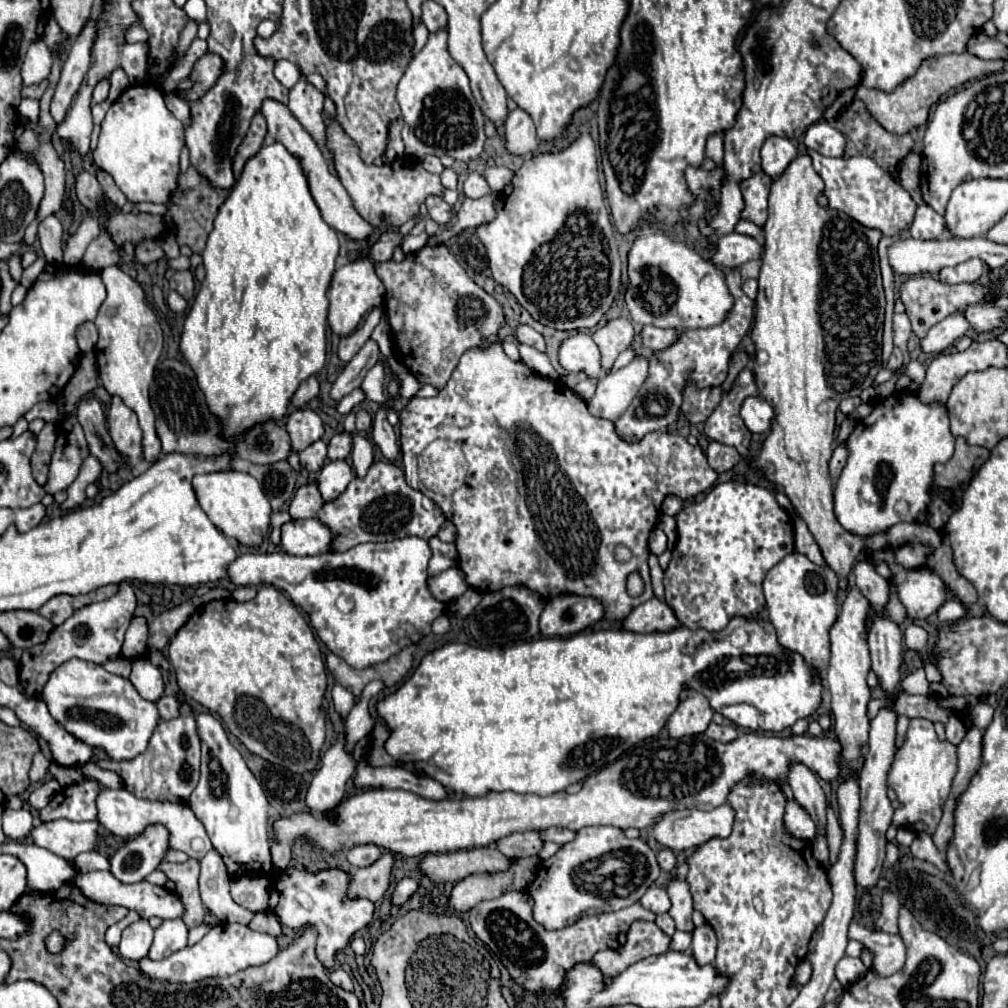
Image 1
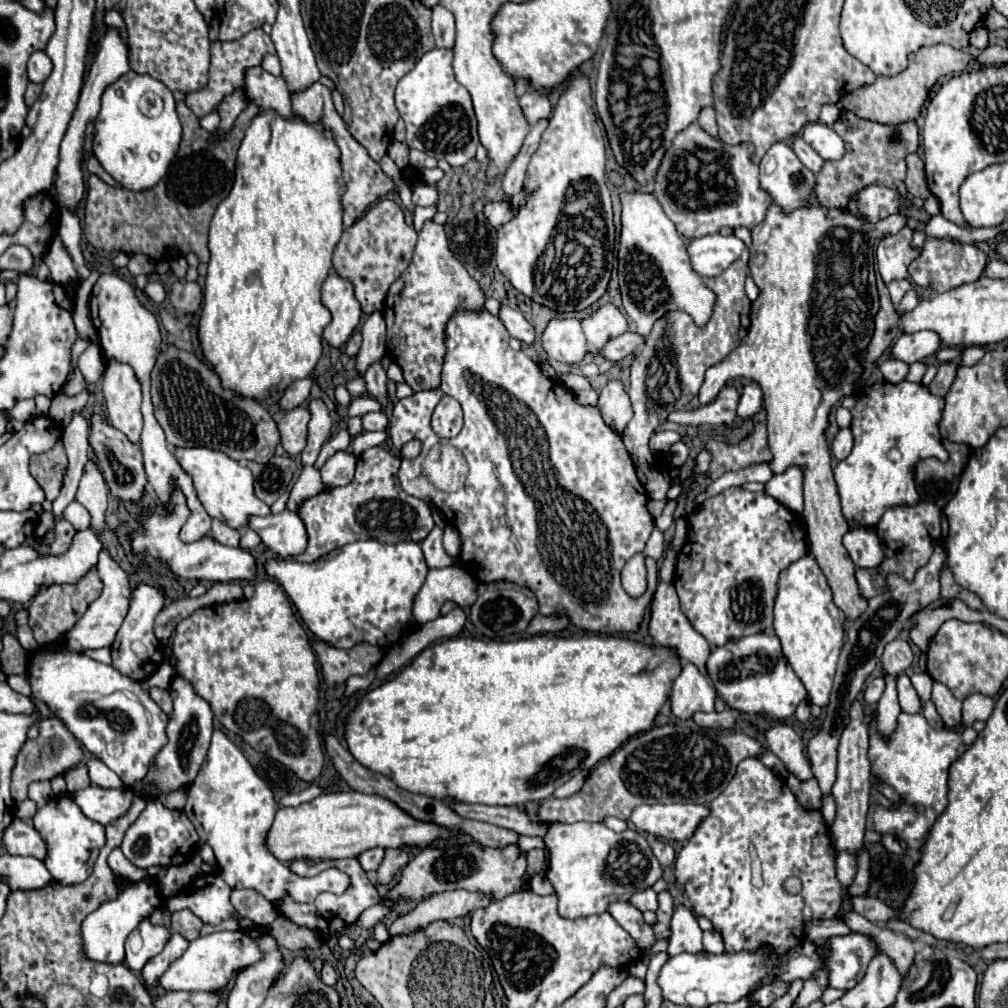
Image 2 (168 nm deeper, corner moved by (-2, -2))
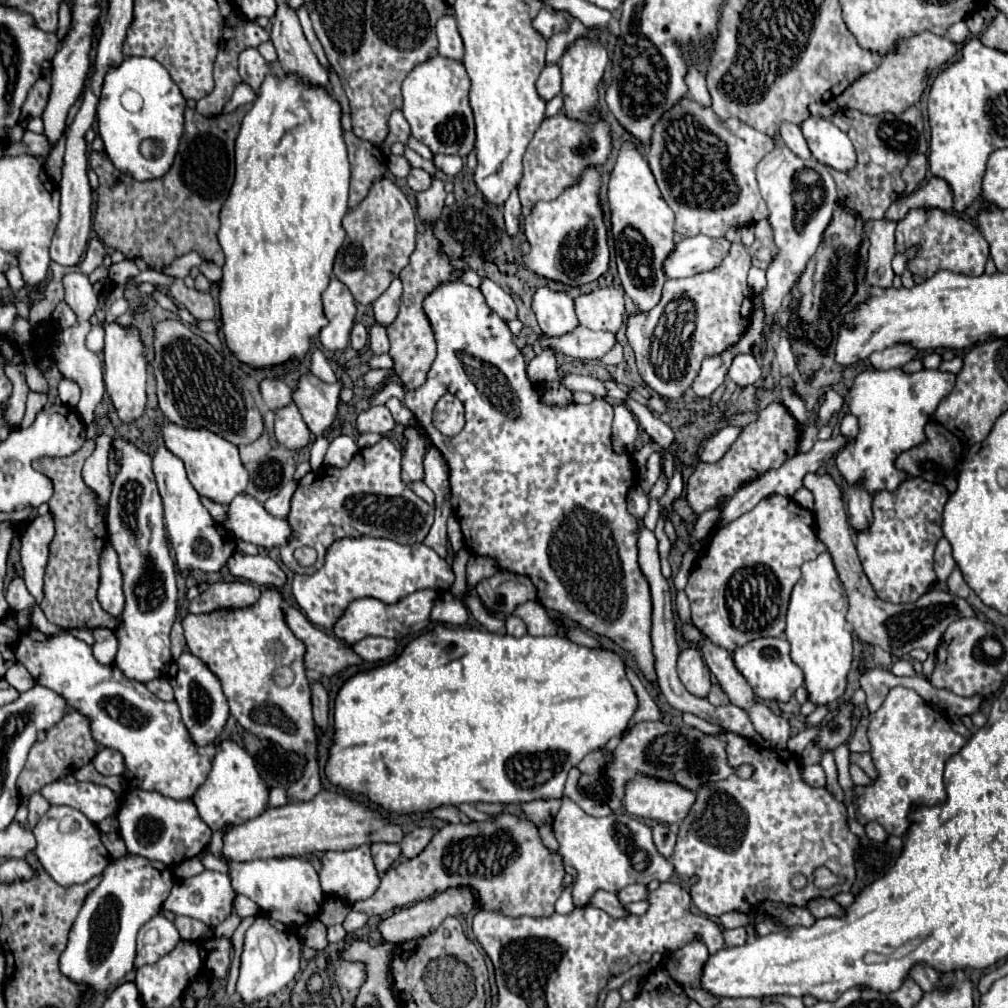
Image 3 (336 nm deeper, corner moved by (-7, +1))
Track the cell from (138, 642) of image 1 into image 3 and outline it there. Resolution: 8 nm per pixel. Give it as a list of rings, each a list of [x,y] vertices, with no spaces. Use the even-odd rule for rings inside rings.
[[[115,438],[113,448],[121,470],[113,480],[113,492],[107,504],[107,528],[109,544],[119,556],[125,594],[123,624],[115,632],[119,638],[115,666],[125,678],[145,684],[169,672],[169,632],[177,618],[177,572],[167,548],[163,502],[155,484],[151,456],[125,438]]]

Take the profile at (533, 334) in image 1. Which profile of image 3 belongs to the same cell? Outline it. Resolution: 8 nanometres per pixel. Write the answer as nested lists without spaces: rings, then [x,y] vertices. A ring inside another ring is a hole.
[[[481,278],[479,290],[481,290],[483,296],[485,296],[485,304],[487,304],[497,316],[501,316],[501,318],[505,318],[505,320],[517,318],[517,306],[515,306],[513,298],[511,298],[501,286],[497,286],[493,280]]]

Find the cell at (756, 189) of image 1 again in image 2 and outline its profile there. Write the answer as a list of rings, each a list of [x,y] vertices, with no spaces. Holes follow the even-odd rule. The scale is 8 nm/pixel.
[[[696,123],[676,135],[656,173],[654,195],[680,235],[696,239],[718,233],[722,227],[754,229],[764,221],[772,197],[760,187],[758,165],[754,165],[750,157],[752,145],[726,145],[712,139]]]

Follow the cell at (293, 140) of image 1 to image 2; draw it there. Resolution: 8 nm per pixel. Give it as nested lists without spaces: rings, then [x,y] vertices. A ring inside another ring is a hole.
[[[254,67],[246,71],[246,93],[252,103],[256,103],[262,111],[276,111],[284,119],[292,119],[292,99],[288,89],[284,87],[284,79],[268,75],[262,67]]]

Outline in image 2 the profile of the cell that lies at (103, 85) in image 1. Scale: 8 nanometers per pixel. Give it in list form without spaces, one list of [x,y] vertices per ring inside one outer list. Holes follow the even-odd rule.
[[[60,207],[58,213],[58,235],[62,237],[70,257],[74,259],[74,265],[78,269],[78,278],[80,281],[87,279],[91,273],[89,269],[84,267],[84,255],[82,255],[82,247],[80,247],[80,217],[76,215],[76,211],[70,211],[68,207]]]

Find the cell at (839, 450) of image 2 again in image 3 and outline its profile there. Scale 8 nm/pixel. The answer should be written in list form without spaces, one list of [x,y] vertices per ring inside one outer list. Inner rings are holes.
[[[845,414],[841,424],[839,424],[839,430],[845,432],[845,436],[857,436],[859,434],[859,424],[857,424],[857,418],[853,414]]]

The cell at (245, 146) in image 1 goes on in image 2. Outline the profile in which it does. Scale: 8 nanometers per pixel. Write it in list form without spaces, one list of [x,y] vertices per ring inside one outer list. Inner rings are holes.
[[[176,103],[178,117],[182,121],[184,133],[180,151],[174,159],[174,171],[168,171],[168,175],[152,189],[148,191],[128,191],[124,187],[110,187],[104,181],[100,181],[96,175],[88,177],[88,193],[86,193],[86,215],[84,215],[84,235],[86,239],[96,247],[104,251],[122,251],[122,253],[144,253],[150,259],[164,259],[168,255],[186,255],[196,253],[196,257],[202,263],[208,263],[208,227],[212,221],[212,215],[222,199],[232,189],[234,183],[234,163],[236,163],[236,151],[244,139],[244,131],[250,127],[252,119],[260,113],[260,107],[256,103],[250,103],[240,117],[236,119],[234,129],[224,135],[222,139],[216,139],[212,133],[204,131],[198,125],[198,117],[182,103]]]

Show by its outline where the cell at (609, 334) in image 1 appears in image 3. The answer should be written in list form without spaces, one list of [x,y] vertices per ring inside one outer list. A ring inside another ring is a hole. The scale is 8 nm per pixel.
[[[613,286],[597,288],[575,298],[575,312],[581,326],[615,334],[625,322],[623,294]]]

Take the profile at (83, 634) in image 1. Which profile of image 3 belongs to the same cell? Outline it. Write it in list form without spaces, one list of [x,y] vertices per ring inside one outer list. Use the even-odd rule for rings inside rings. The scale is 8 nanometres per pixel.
[[[111,544],[101,554],[101,586],[97,598],[109,614],[121,616],[125,596],[121,592],[121,572],[117,568],[117,554],[113,552]]]

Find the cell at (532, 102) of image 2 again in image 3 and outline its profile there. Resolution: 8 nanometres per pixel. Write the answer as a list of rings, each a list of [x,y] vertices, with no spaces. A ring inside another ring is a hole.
[[[547,64],[537,80],[537,92],[543,100],[551,100],[557,92],[561,92],[561,72],[559,64]]]

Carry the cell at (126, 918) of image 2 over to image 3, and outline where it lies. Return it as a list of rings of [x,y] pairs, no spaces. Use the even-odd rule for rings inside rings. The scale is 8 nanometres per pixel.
[[[129,852],[121,858],[113,858],[103,870],[99,886],[87,894],[73,922],[67,948],[59,960],[61,972],[71,982],[85,984],[97,994],[105,994],[111,986],[117,986],[133,970],[139,928],[161,910],[161,904],[175,884],[173,878],[173,870],[167,864]]]

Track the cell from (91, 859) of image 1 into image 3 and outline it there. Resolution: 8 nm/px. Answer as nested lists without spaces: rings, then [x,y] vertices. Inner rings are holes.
[[[99,832],[101,836],[101,842],[103,846],[107,848],[107,852],[111,854],[111,858],[117,858],[117,856],[123,856],[127,852],[125,848],[125,842],[121,840],[121,836],[117,832]]]

